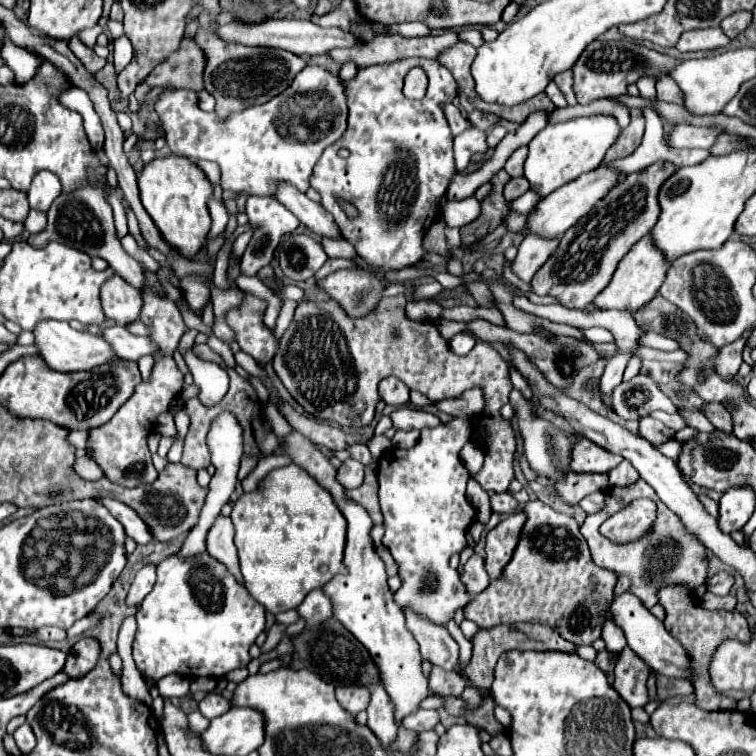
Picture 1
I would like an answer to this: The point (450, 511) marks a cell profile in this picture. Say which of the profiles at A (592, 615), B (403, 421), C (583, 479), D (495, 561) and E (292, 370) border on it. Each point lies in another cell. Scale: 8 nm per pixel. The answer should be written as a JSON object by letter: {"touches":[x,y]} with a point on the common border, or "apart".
{"A":{"touches":[467,603]},"B":{"touches":[432,426]},"C":"apart","D":"apart","E":{"touches":[472,429]}}

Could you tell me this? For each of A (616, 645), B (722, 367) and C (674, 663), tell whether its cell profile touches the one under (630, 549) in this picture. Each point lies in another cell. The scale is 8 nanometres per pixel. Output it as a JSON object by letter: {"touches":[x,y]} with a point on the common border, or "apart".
{"A":"apart","B":"apart","C":{"touches":[634,595]}}

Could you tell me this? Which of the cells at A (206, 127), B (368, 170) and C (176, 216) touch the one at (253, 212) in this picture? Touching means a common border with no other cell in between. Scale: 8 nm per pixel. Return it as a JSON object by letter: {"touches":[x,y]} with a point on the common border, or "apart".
{"A":{"touches":[261,196]},"B":"apart","C":"apart"}

